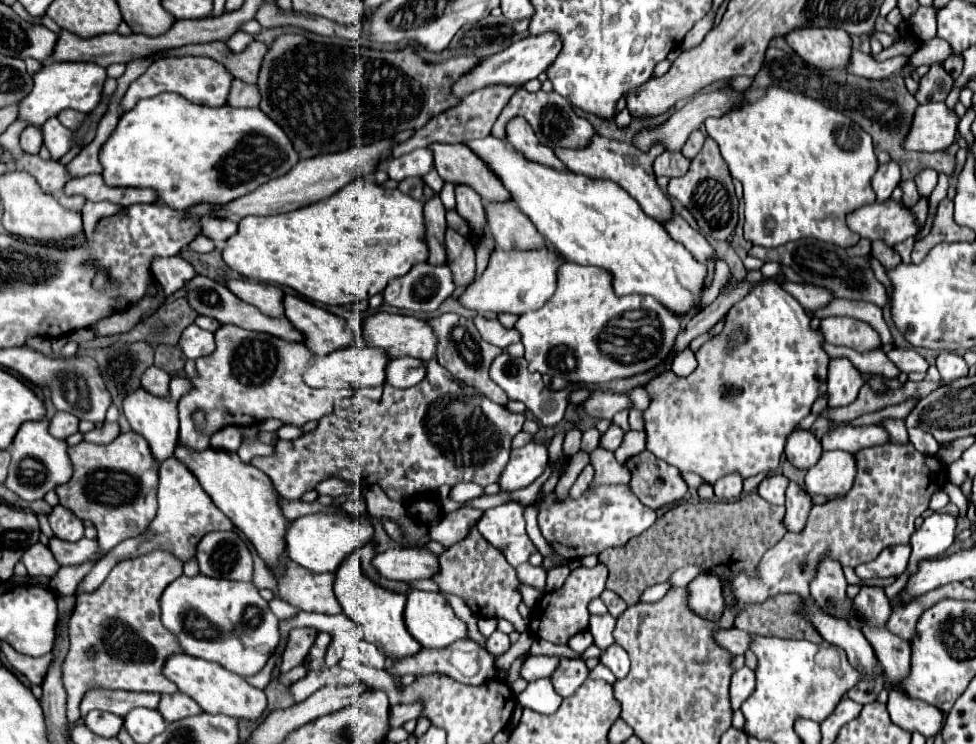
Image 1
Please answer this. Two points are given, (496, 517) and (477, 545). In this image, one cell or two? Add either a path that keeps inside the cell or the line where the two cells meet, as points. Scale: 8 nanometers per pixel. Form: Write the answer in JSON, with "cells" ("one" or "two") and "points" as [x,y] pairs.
{"cells":"two","points":[[476,525],[482,537],[494,545],[499,552],[502,552],[505,560],[512,567],[516,568],[529,563]]}

